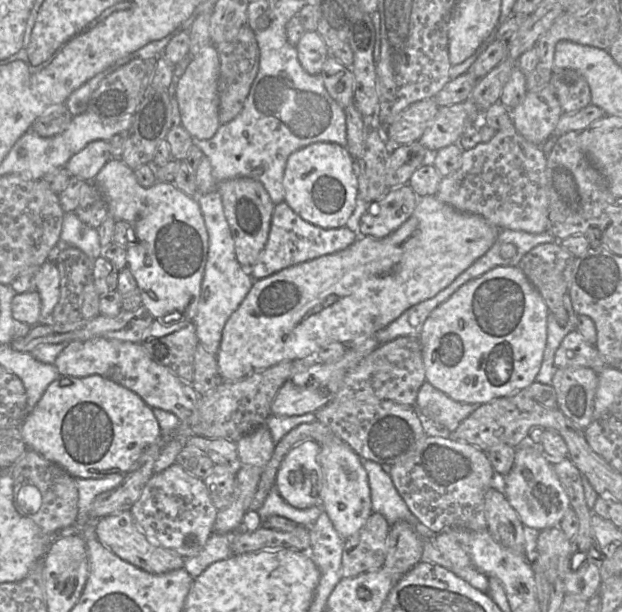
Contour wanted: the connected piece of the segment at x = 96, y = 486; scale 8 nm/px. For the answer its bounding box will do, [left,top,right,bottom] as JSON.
[68,473,124,531]

